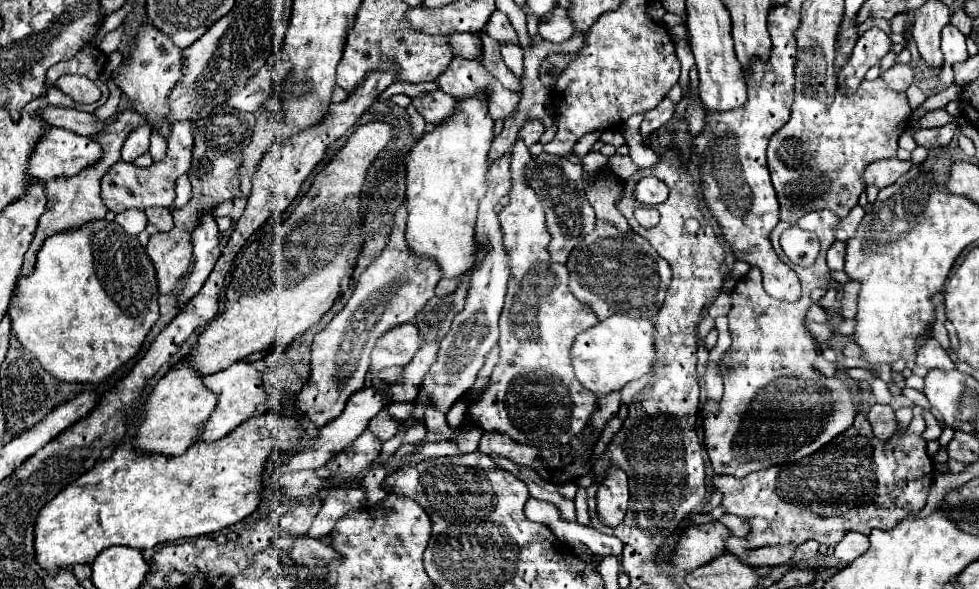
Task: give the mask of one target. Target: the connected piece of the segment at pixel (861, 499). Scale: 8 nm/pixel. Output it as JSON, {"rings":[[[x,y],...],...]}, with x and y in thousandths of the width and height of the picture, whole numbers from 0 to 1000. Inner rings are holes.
{"rings":[[[877,699],[867,730],[851,744],[845,757],[841,757],[832,771],[818,778],[816,784],[810,788],[769,801],[763,812],[728,808],[728,825],[739,835],[739,859],[745,873],[759,876],[767,886],[767,903],[763,910],[765,930],[804,924],[804,920],[810,920],[814,927],[826,913],[845,927],[853,927],[865,903],[877,903],[888,910],[888,900],[892,896],[910,900],[928,869],[939,869],[945,859],[955,798],[953,781],[947,771],[947,750],[943,744],[943,730],[945,713],[941,710],[939,699],[924,730],[916,727],[906,750],[900,750],[892,737],[886,706]]]}

